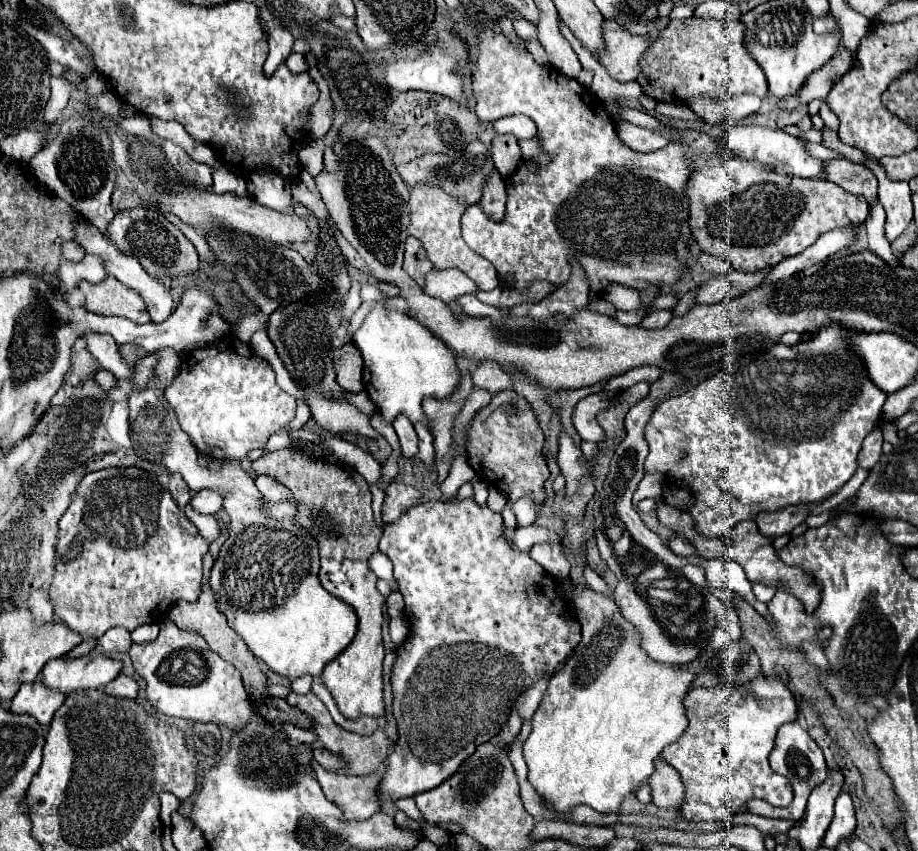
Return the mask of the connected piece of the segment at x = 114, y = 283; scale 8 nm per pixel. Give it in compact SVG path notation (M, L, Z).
M106 278L100 286L90 286L88 282L80 282L80 290L86 296L84 308L102 314L102 316L122 316L136 324L148 324L150 316L146 310L146 302L134 290L122 286L116 278Z

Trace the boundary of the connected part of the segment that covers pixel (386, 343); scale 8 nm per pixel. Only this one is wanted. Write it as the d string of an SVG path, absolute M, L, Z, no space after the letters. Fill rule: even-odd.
M362 282L360 286L362 302L374 304L364 324L352 336L352 342L364 360L362 382L368 390L368 396L380 408L384 420L392 422L398 414L408 414L412 422L424 422L428 426L420 406L422 398L446 398L452 394L452 390L456 390L460 374L456 370L454 352L448 350L440 338L432 336L426 326L406 314L400 314L396 308L386 306L384 300L388 300L388 294L384 294L376 284Z

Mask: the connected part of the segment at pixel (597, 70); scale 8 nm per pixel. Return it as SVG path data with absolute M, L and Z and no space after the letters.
M560 22L560 32L562 36L570 42L570 46L576 50L580 64L584 70L590 70L594 74L594 82L592 82L592 92L600 98L600 100L624 100L624 98L640 98L642 96L642 86L638 82L630 82L630 84L620 84L614 78L610 78L610 74L606 74L606 70L600 66L600 62L596 62L596 58L592 58L592 54L588 54L580 42L576 42L576 38L572 38L572 32Z

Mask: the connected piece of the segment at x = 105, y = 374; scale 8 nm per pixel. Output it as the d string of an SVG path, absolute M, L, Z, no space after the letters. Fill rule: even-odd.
M102 369L97 371L95 381L106 391L116 386L118 382L112 373Z

